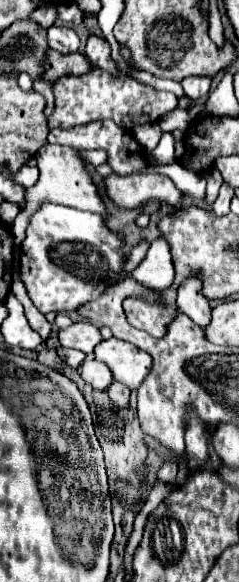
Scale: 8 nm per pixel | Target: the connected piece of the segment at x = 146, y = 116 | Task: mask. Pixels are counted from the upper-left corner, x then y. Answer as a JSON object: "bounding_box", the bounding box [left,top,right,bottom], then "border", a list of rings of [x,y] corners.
{"bounding_box":[46,68,178,130],"border":[[[92,68],[81,75],[66,75],[54,82],[54,112],[46,118],[48,128],[72,128],[78,124],[88,124],[94,120],[110,118],[124,130],[142,122],[156,122],[160,116],[178,108],[178,98],[172,92],[158,92],[144,84],[138,84],[132,78],[122,78],[110,74],[102,68]]]}

